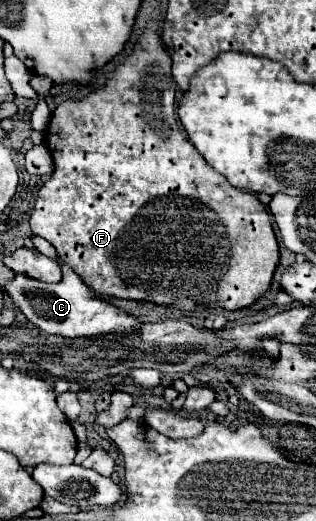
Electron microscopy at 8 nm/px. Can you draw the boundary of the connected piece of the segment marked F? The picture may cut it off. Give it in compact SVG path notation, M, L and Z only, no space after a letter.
M149 20L147 30L141 34L139 42L133 48L133 54L115 68L113 78L103 86L93 90L85 100L67 100L59 104L51 116L51 122L45 136L45 146L49 148L53 156L55 170L51 178L41 186L39 198L35 200L35 208L31 214L31 232L49 240L53 248L57 250L57 260L67 264L73 272L79 274L79 278L101 296L111 298L123 298L123 300L139 300L139 302L153 302L161 306L171 306L177 310L193 312L193 306L201 308L201 304L207 304L211 308L205 310L227 310L235 312L239 308L249 308L255 300L265 296L271 288L273 272L279 264L279 246L275 240L275 232L271 226L271 218L265 210L265 206L257 200L257 194L243 192L239 188L233 188L223 176L219 176L195 150L195 146L187 140L185 132L179 128L177 122L177 84L171 76L171 58L161 46L161 38L155 32L157 20Z

